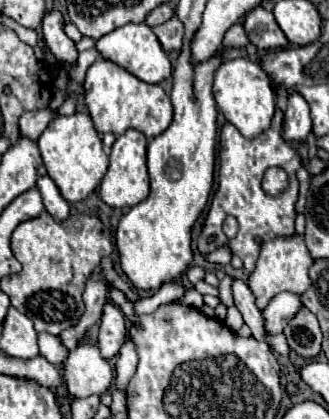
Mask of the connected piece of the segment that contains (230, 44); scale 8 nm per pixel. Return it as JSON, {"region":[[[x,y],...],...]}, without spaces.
{"region":[[[242,22],[234,24],[226,36],[224,36],[224,52],[230,52],[230,50],[236,50],[236,48],[244,48],[248,44],[248,38],[244,34],[244,28],[242,28]]]}

